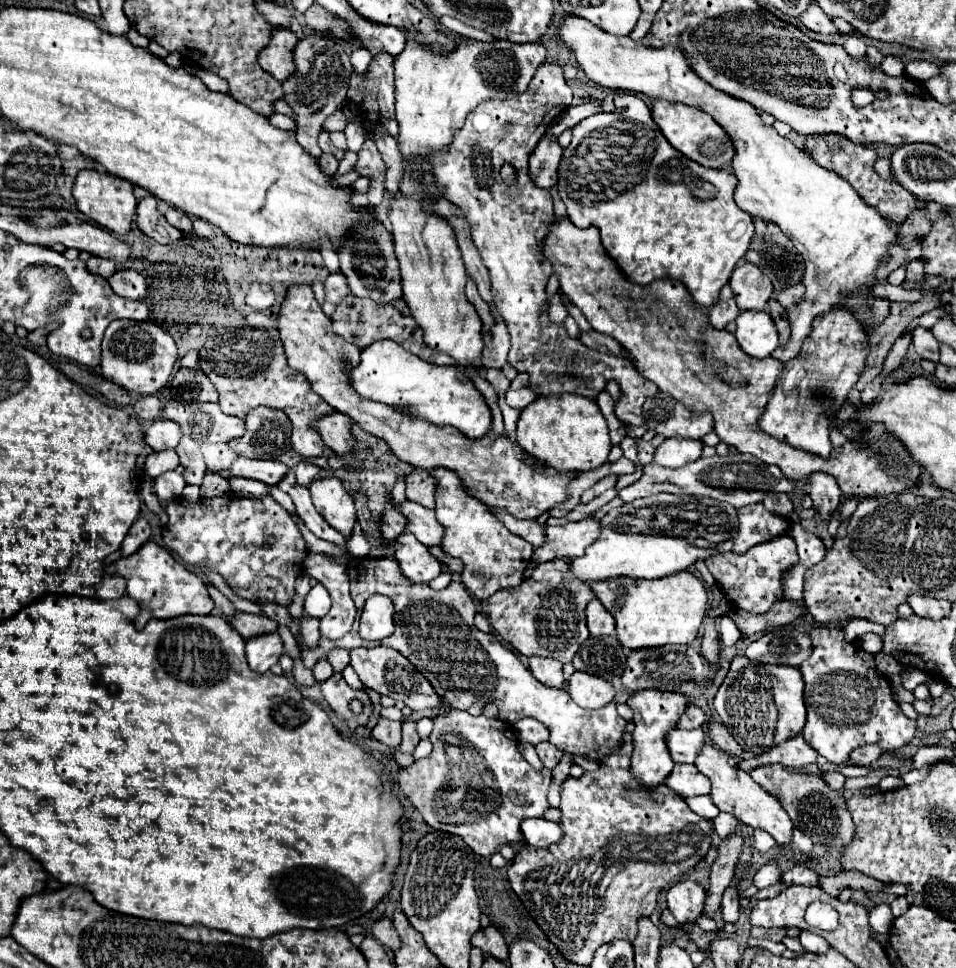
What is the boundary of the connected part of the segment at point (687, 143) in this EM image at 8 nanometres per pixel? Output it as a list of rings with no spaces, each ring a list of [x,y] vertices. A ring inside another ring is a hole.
[[[655,100],[651,114],[653,114],[653,120],[657,122],[657,126],[661,128],[661,132],[665,134],[665,138],[679,152],[683,152],[687,158],[691,158],[691,160],[695,160],[695,162],[699,162],[701,166],[707,166],[707,168],[729,168],[725,164],[731,164],[731,160],[735,156],[733,140],[707,112],[679,104],[679,102]]]

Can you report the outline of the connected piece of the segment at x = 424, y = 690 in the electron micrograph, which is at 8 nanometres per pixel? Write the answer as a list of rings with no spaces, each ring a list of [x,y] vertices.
[[[375,646],[375,648],[355,648],[351,650],[351,666],[359,674],[359,680],[377,690],[379,694],[385,694],[393,700],[403,702],[411,710],[431,710],[439,708],[439,694],[433,690],[433,686],[427,682],[427,678],[397,650],[387,646]]]

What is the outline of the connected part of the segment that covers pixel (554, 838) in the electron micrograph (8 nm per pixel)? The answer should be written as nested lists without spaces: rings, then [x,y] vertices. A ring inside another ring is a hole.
[[[539,818],[539,820],[525,820],[521,824],[521,832],[523,832],[523,838],[529,846],[535,846],[535,848],[547,848],[555,842],[559,842],[563,838],[563,828],[559,822],[549,822],[545,818]]]

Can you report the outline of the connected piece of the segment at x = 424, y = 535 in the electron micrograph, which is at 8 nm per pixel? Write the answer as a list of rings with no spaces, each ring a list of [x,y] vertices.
[[[407,500],[403,506],[399,506],[399,512],[409,518],[407,532],[415,534],[417,540],[421,540],[425,546],[441,546],[445,528],[437,522],[433,510],[425,510],[423,506]]]

